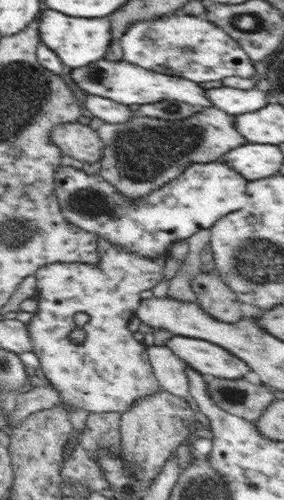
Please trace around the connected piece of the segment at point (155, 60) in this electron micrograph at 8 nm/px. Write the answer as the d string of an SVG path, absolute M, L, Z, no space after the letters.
M160 16L133 22L119 38L123 60L146 70L185 78L192 82L214 82L230 76L250 78L256 74L246 51L216 23L196 16Z

